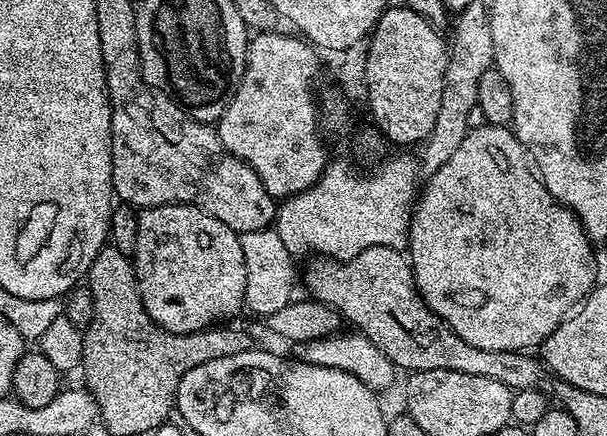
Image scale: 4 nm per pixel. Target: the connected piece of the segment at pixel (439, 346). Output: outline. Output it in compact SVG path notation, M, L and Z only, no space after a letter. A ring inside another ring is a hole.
M386 246L368 247L355 258L327 264L310 265L303 277L301 274L300 281L307 294L313 300L332 307L349 324L351 321L354 324L351 326L374 343L399 370L447 369L460 371L464 375L484 375L484 379L496 379L513 392L542 391L549 386L549 370L535 354L523 350L484 351L464 343L464 339L460 339L460 335L456 335L456 331L452 331L448 323L444 323L444 319L440 319L440 315L433 313L424 303L414 282L414 272L410 270L409 256L403 250Z

